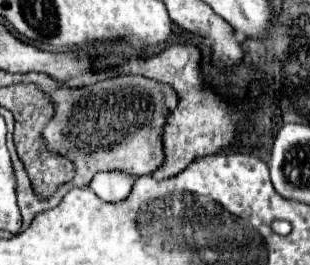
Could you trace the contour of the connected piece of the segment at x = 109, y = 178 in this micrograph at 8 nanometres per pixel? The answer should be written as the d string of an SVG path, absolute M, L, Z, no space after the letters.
M101 172L91 180L91 190L105 202L117 202L129 194L133 180L125 172Z

